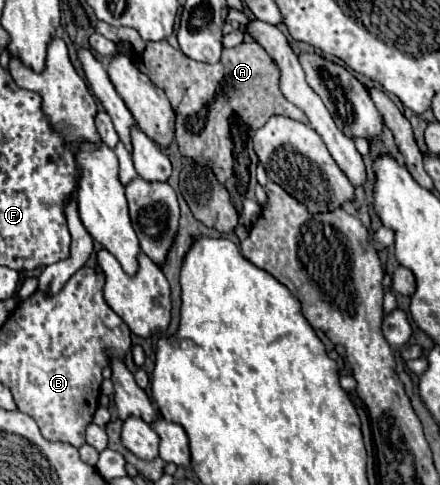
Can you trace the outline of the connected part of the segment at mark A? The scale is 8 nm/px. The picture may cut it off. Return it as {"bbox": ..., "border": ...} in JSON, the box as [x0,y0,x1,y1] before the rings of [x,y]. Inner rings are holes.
{"bbox":[122,27,308,183],"border":[[[124,27],[122,33],[124,41],[132,43],[136,51],[142,49],[138,55],[140,67],[144,67],[148,77],[160,89],[164,89],[166,97],[172,103],[172,109],[176,113],[176,143],[180,153],[198,163],[212,161],[212,169],[222,183],[226,183],[226,179],[232,175],[232,141],[228,125],[228,117],[232,113],[238,113],[244,123],[252,125],[254,131],[260,129],[272,115],[284,115],[308,123],[306,115],[282,97],[278,87],[278,65],[270,61],[270,55],[256,41],[224,49],[222,61],[218,61],[216,65],[208,65],[188,59],[182,51],[168,45],[168,41],[146,43],[132,27]],[[242,93],[246,93],[246,97],[242,97]],[[232,97],[242,97],[242,109],[232,109],[232,105],[228,103],[228,99]]]}

